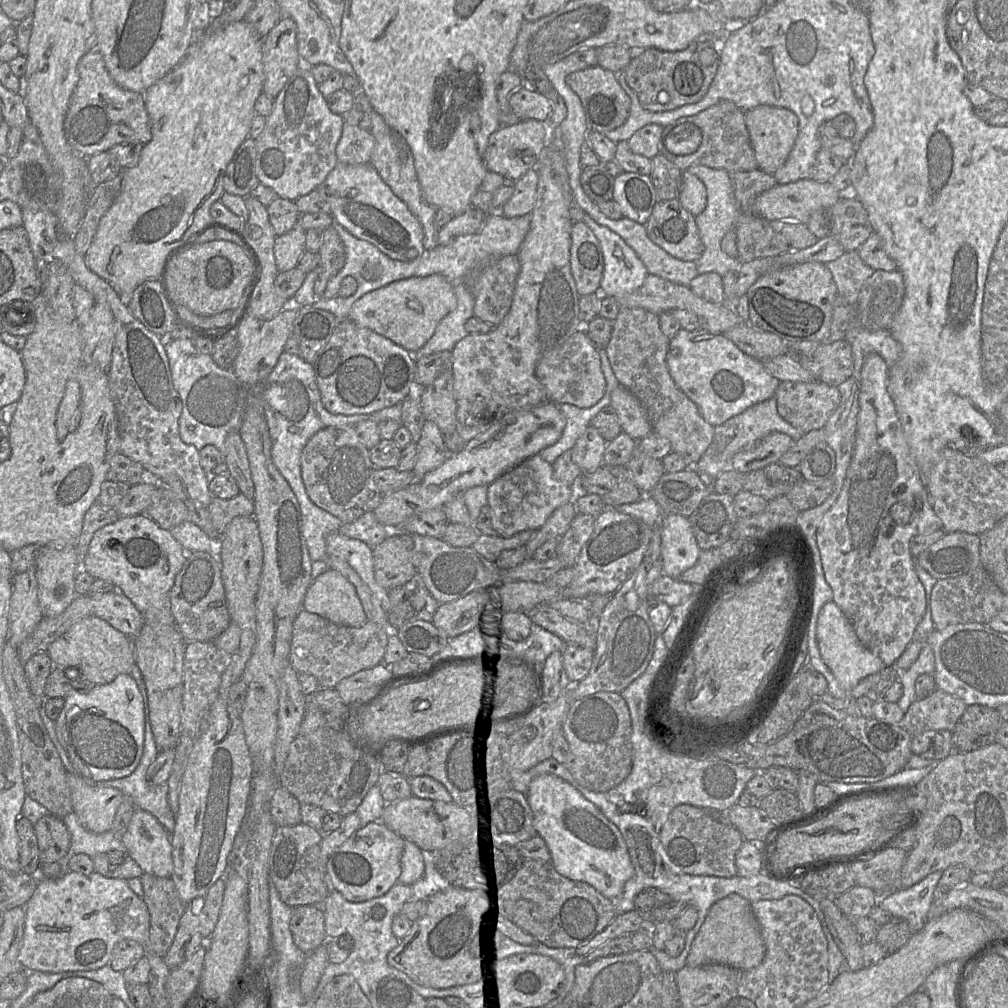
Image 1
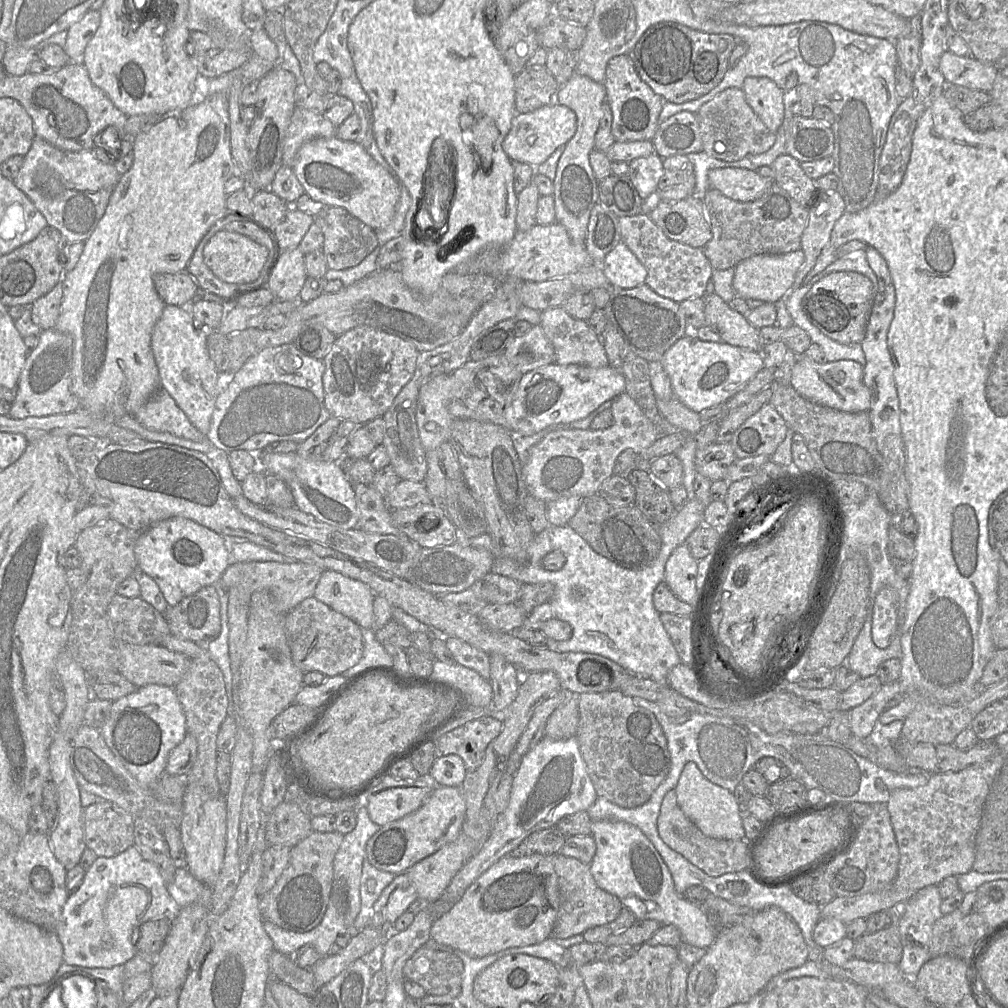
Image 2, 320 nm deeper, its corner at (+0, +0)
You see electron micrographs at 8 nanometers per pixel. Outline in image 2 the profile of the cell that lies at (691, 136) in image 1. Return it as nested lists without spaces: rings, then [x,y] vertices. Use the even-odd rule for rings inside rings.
[[[728,88],[704,103],[696,112],[702,140],[702,151],[709,156],[737,161],[769,150],[775,142],[776,134],[769,130],[754,110],[749,106],[741,88]]]

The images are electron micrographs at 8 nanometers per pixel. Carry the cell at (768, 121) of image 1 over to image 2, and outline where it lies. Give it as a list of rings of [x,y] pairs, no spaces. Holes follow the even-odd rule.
[[[747,77],[742,90],[749,106],[766,127],[776,133],[784,120],[781,89],[767,77]]]

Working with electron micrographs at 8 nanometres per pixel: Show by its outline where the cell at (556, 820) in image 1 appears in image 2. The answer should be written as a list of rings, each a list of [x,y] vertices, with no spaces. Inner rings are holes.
[[[598,820],[593,821],[590,835],[595,840],[596,852],[589,867],[596,884],[601,889],[616,896],[623,907],[633,913],[636,920],[653,919],[661,925],[672,924],[680,931],[681,941],[692,946],[707,949],[713,943],[716,933],[705,911],[701,905],[695,905],[687,901],[682,894],[676,892],[667,865],[654,845],[639,828],[622,821]]]

